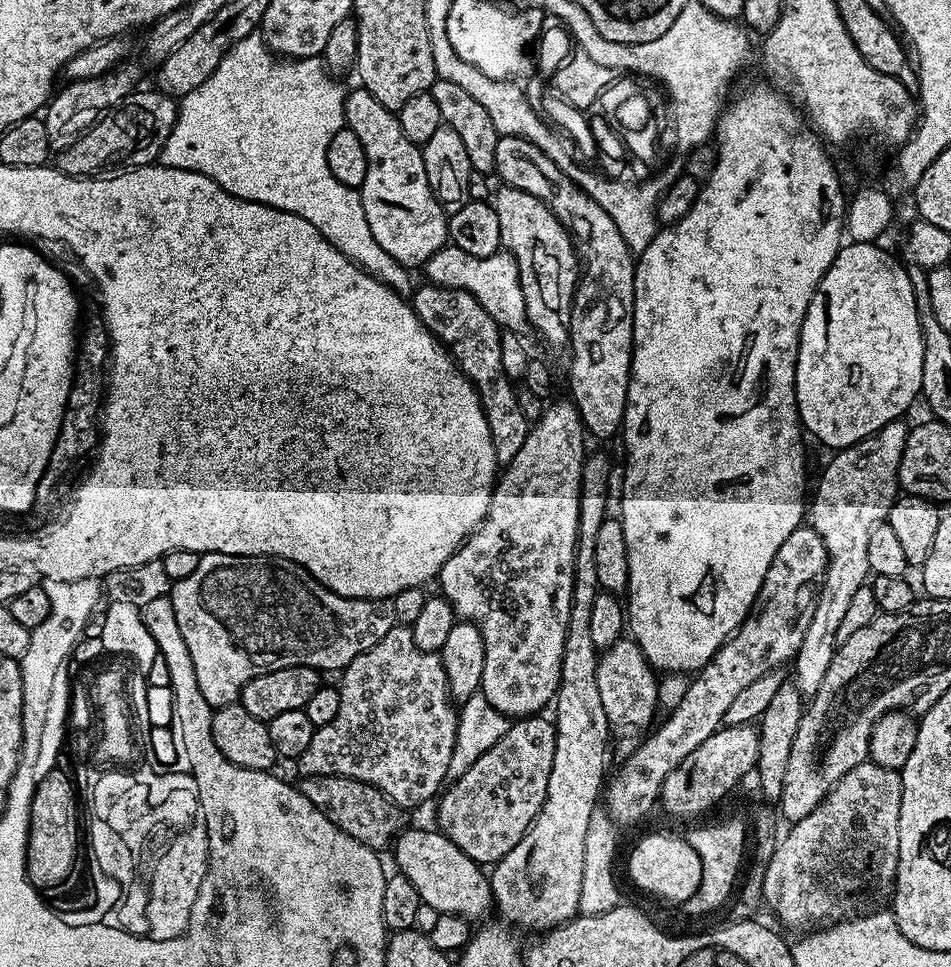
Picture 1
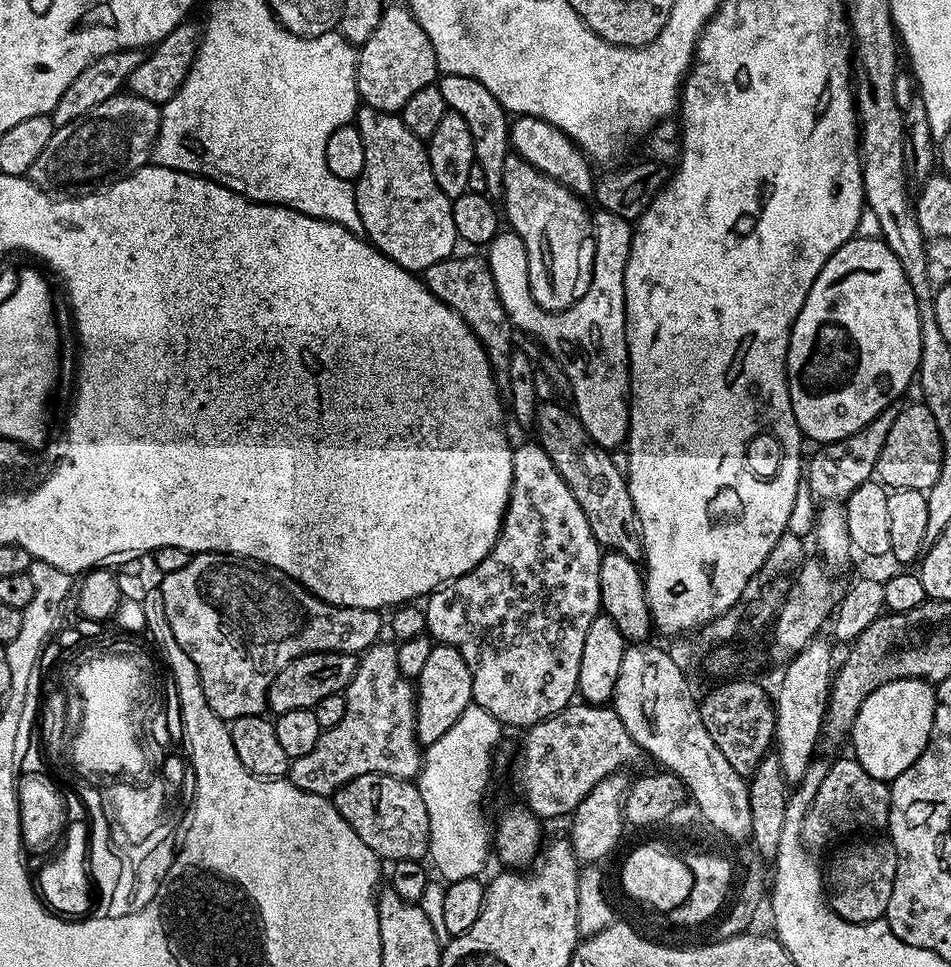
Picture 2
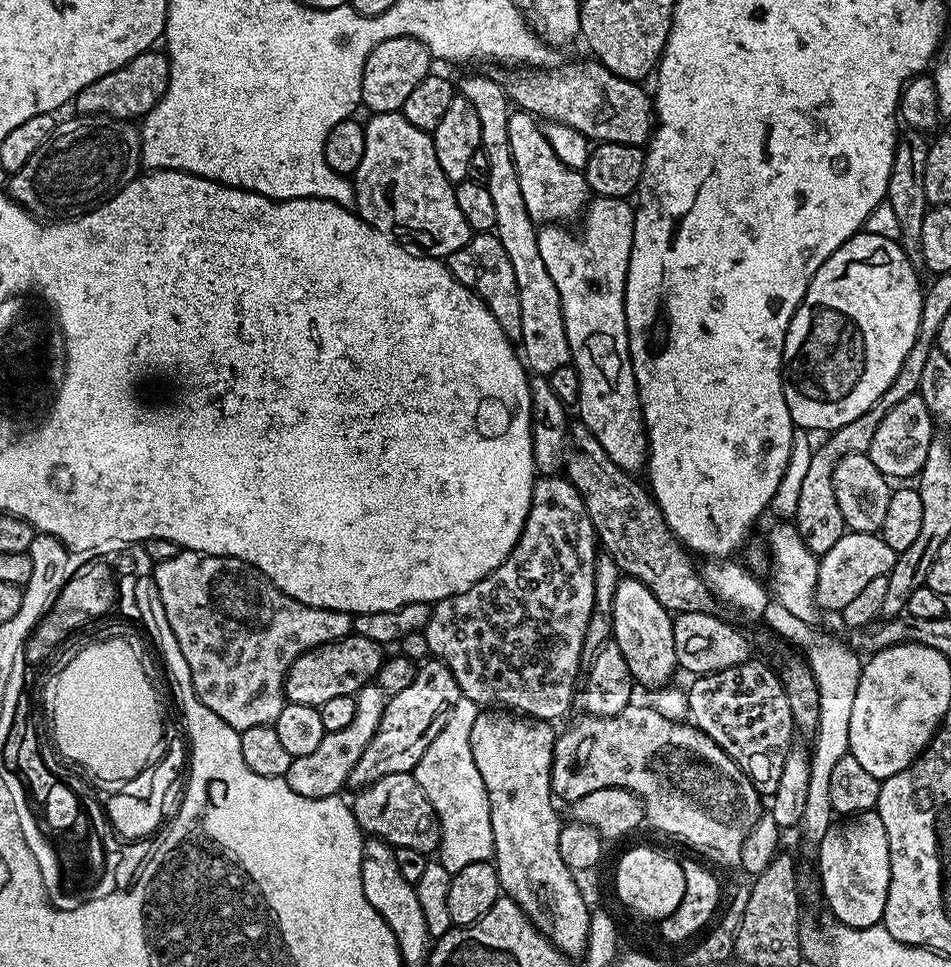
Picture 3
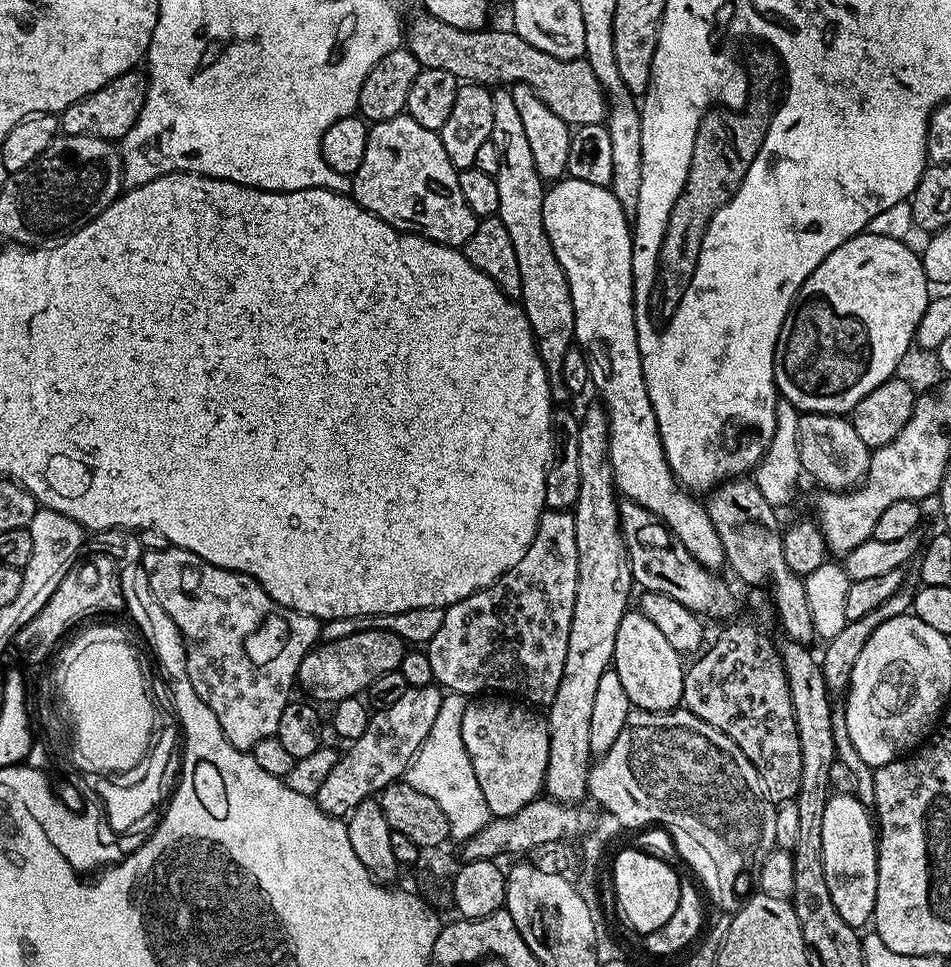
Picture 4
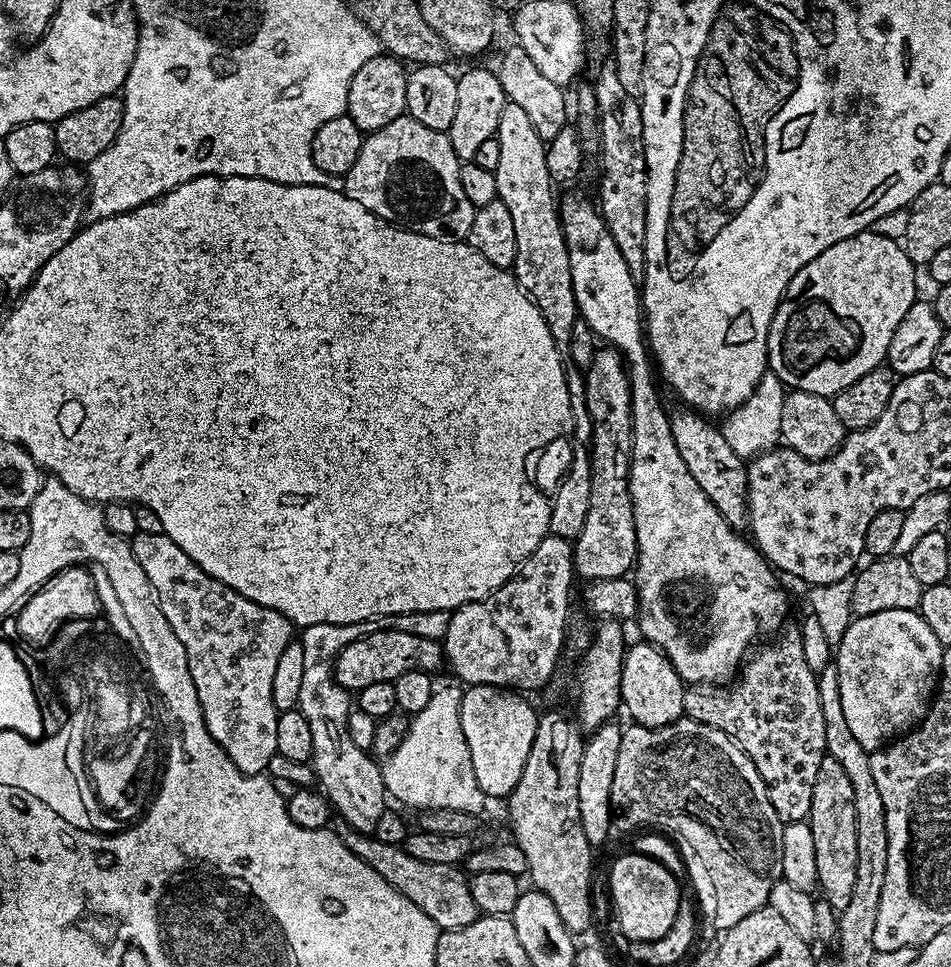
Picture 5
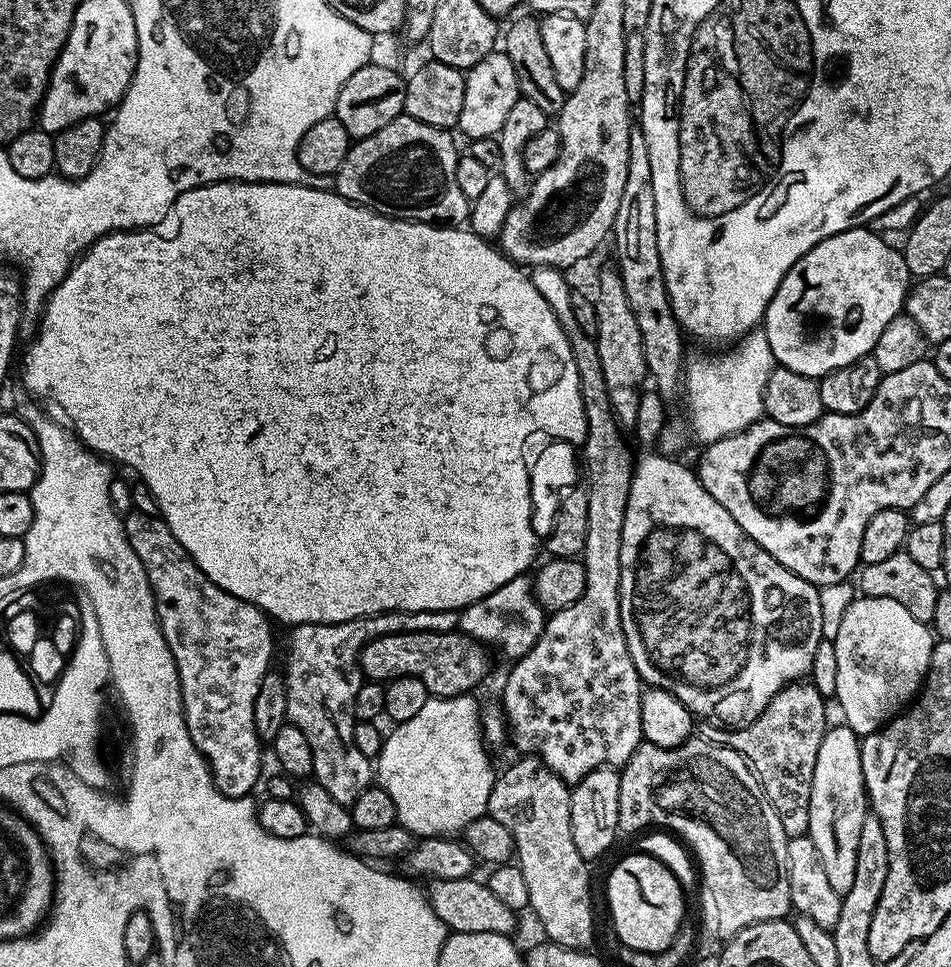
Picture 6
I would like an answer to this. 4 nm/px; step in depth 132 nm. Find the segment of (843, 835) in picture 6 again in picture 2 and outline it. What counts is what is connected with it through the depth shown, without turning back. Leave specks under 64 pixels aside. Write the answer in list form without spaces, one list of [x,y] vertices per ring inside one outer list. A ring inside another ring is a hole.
[[[860,838],[857,844],[844,848],[832,860],[832,869],[826,872],[826,895],[832,906],[844,920],[865,924],[881,919],[888,911],[890,890],[894,890],[894,874],[898,870],[898,858],[891,839]]]

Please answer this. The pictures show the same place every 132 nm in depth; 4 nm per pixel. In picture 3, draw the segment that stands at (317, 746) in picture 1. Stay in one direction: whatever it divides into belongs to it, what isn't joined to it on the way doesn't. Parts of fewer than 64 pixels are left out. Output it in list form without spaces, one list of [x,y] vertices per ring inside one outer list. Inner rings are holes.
[[[374,682],[361,688],[355,697],[354,718],[343,730],[325,732],[322,742],[318,742],[318,747],[311,754],[292,757],[290,770],[286,770],[282,779],[294,794],[302,794],[302,798],[326,798],[337,795],[340,787],[343,789],[347,785],[350,770],[354,770],[358,758],[362,758],[362,750],[370,746],[370,738],[374,738],[378,724],[382,722],[386,703],[384,692]]]

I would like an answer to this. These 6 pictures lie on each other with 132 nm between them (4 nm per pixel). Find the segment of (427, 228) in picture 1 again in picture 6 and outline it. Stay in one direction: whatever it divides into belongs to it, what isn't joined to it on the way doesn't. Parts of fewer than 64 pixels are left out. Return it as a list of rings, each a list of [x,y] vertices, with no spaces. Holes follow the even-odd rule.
[[[401,114],[394,118],[394,122],[386,122],[386,126],[378,130],[378,134],[370,134],[353,143],[352,149],[346,154],[346,162],[342,162],[335,174],[334,190],[350,202],[361,204],[363,208],[369,208],[383,216],[392,216],[395,220],[417,220],[419,224],[447,222],[452,226],[463,225],[468,218],[470,201],[458,187],[458,149],[452,141],[452,135],[451,131],[426,126],[426,122],[418,122],[418,118]]]

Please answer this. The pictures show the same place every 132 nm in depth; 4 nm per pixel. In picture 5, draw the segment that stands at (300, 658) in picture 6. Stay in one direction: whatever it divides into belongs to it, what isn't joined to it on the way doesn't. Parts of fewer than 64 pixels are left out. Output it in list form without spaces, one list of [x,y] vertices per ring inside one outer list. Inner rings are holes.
[[[321,622],[309,623],[305,628],[308,629],[298,636],[298,642],[302,646],[302,690],[298,710],[304,715],[306,722],[310,722],[310,731],[314,734],[314,754],[310,763],[316,769],[319,787],[327,796],[328,803],[334,806],[335,815],[344,816],[349,812],[352,817],[346,821],[347,827],[353,828],[355,832],[372,834],[378,826],[378,818],[382,818],[386,810],[384,770],[365,749],[354,746],[350,739],[350,730],[346,730],[350,693],[336,681],[334,671],[336,656],[346,646],[350,646],[350,642],[362,638],[365,629]]]

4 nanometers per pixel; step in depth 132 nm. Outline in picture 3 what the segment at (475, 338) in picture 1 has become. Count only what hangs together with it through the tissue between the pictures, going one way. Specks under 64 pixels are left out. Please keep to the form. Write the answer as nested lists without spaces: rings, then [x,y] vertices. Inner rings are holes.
[[[495,231],[473,234],[466,242],[466,246],[462,246],[462,250],[454,250],[446,257],[446,263],[453,278],[462,286],[469,288],[486,306],[486,310],[490,310],[490,314],[494,314],[498,326],[502,326],[502,330],[508,335],[509,340],[519,341],[522,334],[522,306],[518,306],[518,282],[514,282],[514,266],[510,266],[510,258],[502,246],[502,242],[496,237]]]

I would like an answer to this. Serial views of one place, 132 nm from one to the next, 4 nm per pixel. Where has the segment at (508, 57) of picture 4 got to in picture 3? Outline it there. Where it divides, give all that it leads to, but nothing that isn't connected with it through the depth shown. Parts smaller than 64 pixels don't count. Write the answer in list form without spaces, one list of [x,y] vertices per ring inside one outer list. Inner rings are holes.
[[[587,58],[581,64],[564,64],[547,68],[521,67],[512,70],[508,77],[503,77],[502,83],[509,101],[519,111],[528,112],[541,121],[553,120],[556,124],[565,124],[584,136],[589,136],[592,142],[618,142],[619,144],[647,145],[654,131],[654,100],[651,95],[644,96],[639,83],[635,80],[618,78],[606,66],[602,66],[595,59]]]

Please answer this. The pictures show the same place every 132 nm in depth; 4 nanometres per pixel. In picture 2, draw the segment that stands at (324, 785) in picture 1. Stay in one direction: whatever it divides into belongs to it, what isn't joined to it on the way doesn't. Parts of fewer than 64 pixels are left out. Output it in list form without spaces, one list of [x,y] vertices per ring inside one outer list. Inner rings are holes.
[[[381,772],[362,774],[335,792],[334,803],[338,814],[350,822],[350,830],[354,830],[381,861],[423,861],[427,857],[430,814],[426,814],[426,802],[422,802],[420,789],[412,780],[400,780]]]

